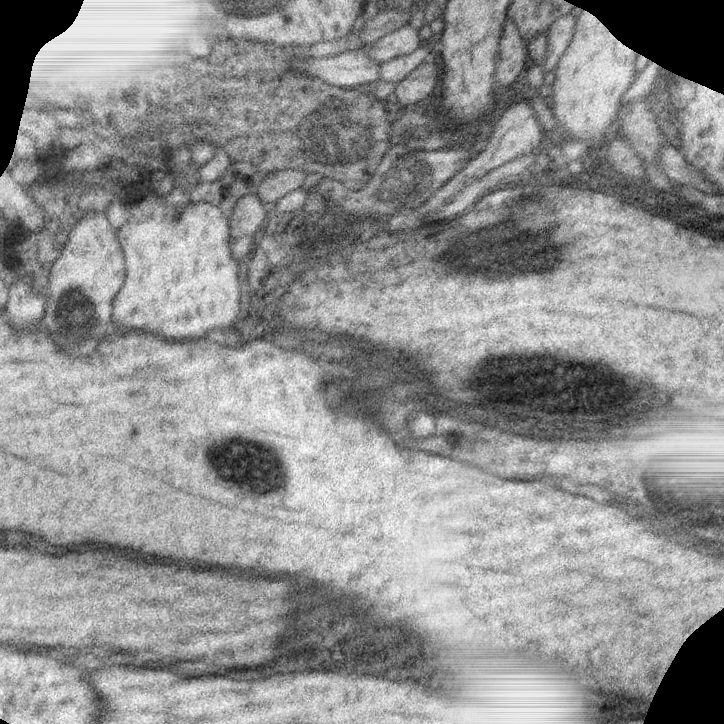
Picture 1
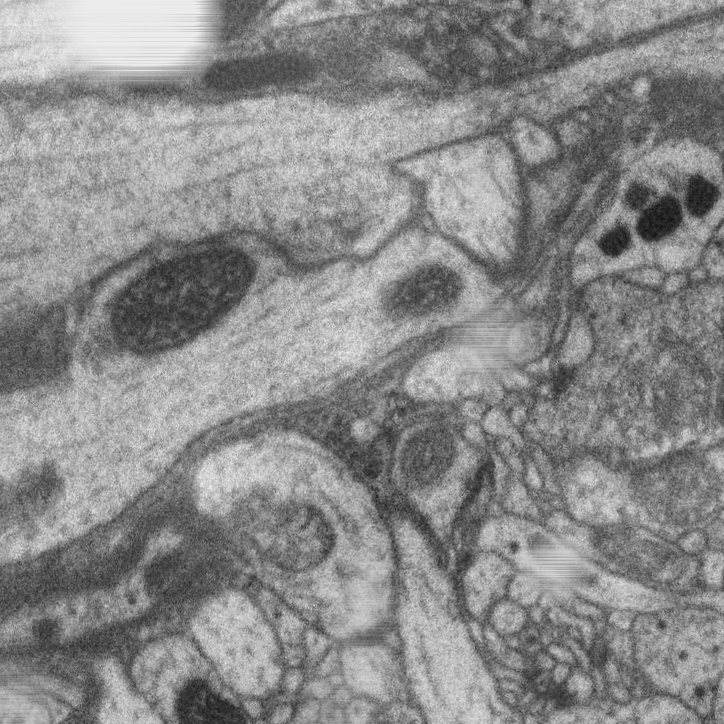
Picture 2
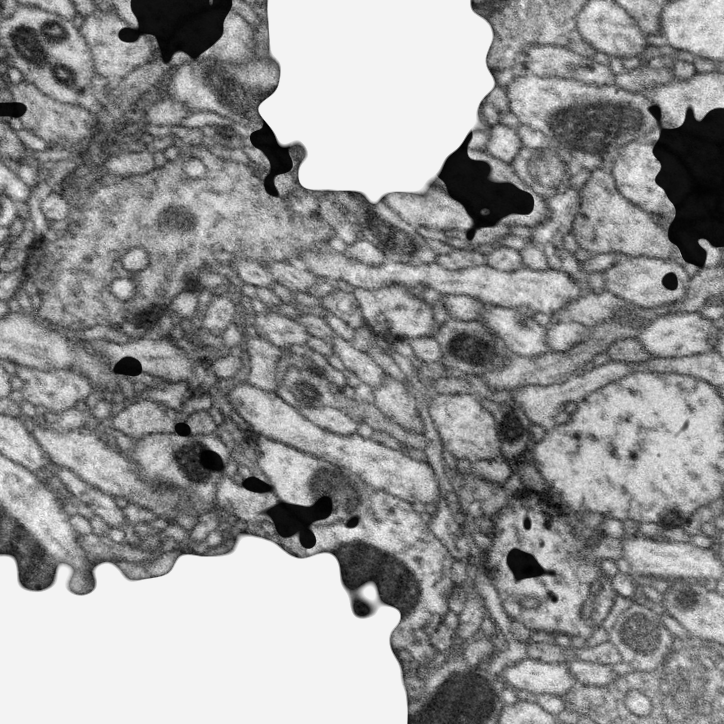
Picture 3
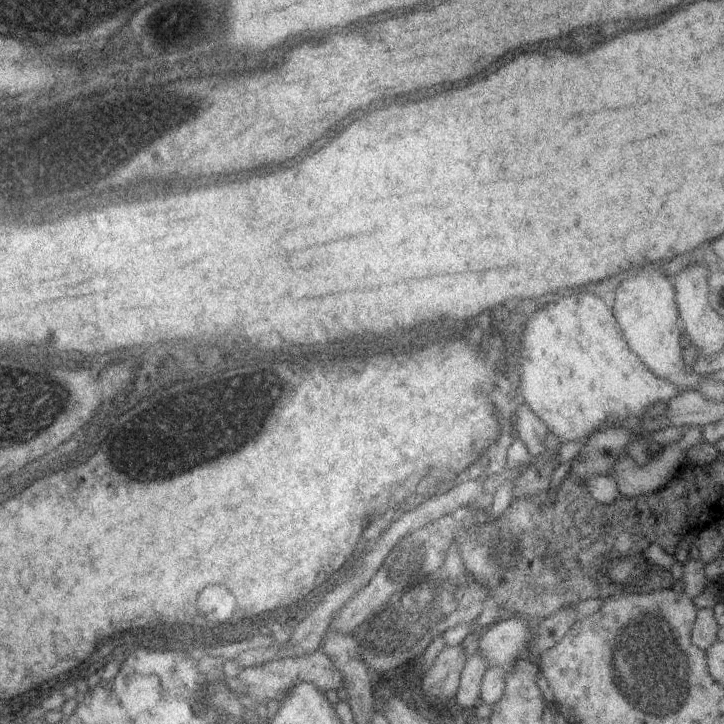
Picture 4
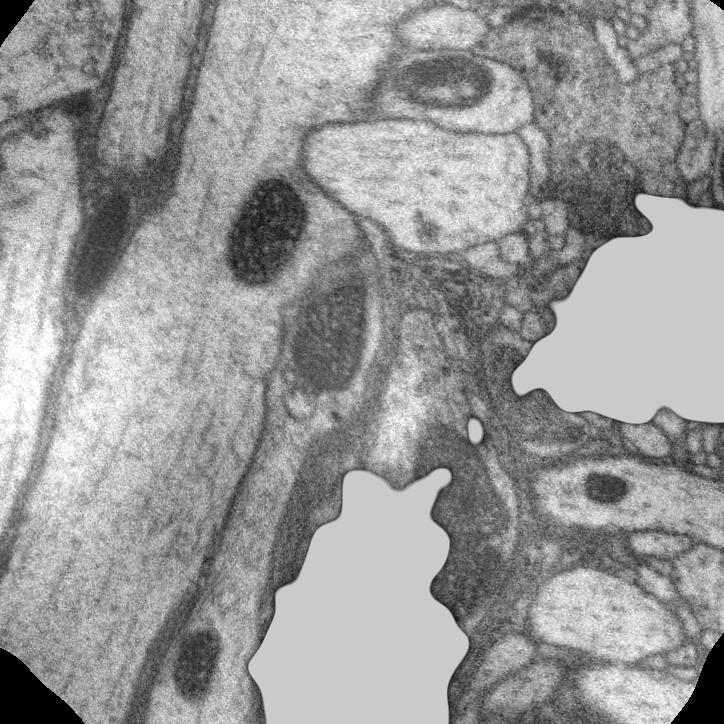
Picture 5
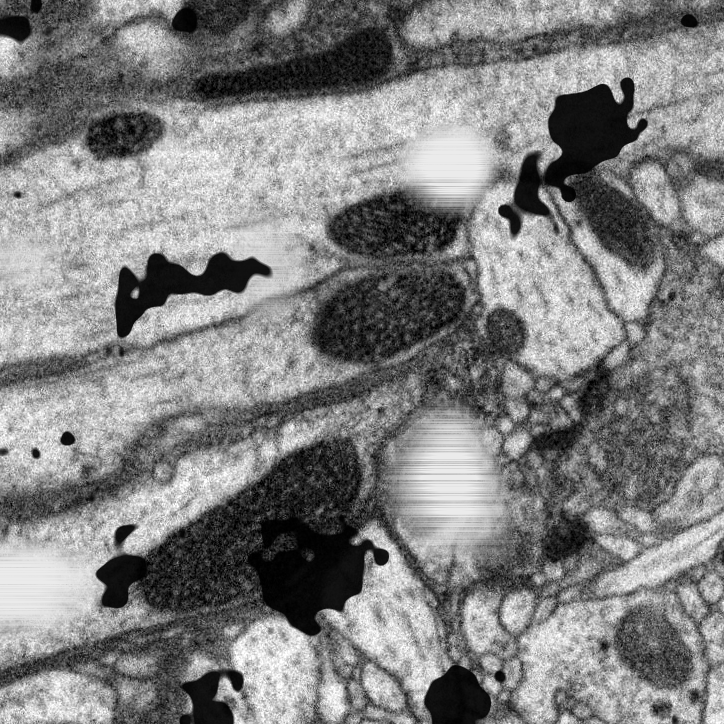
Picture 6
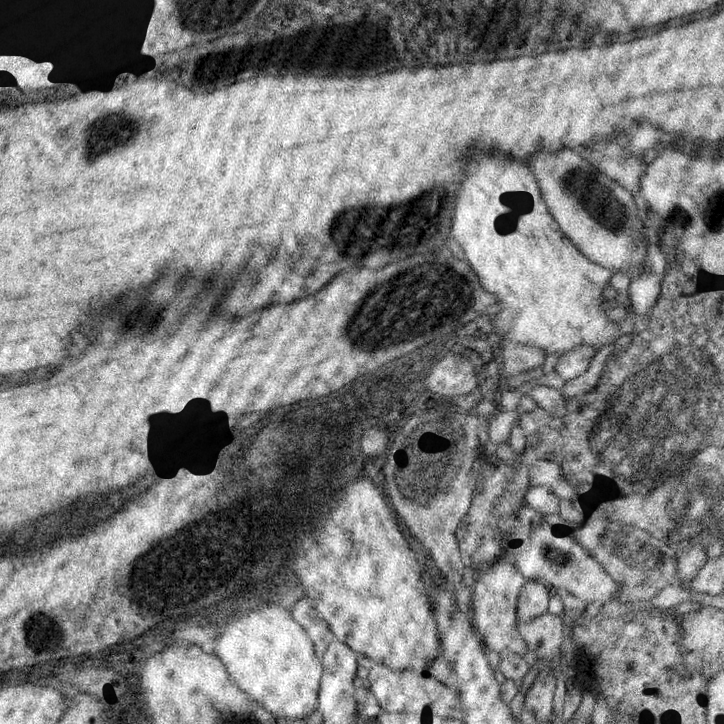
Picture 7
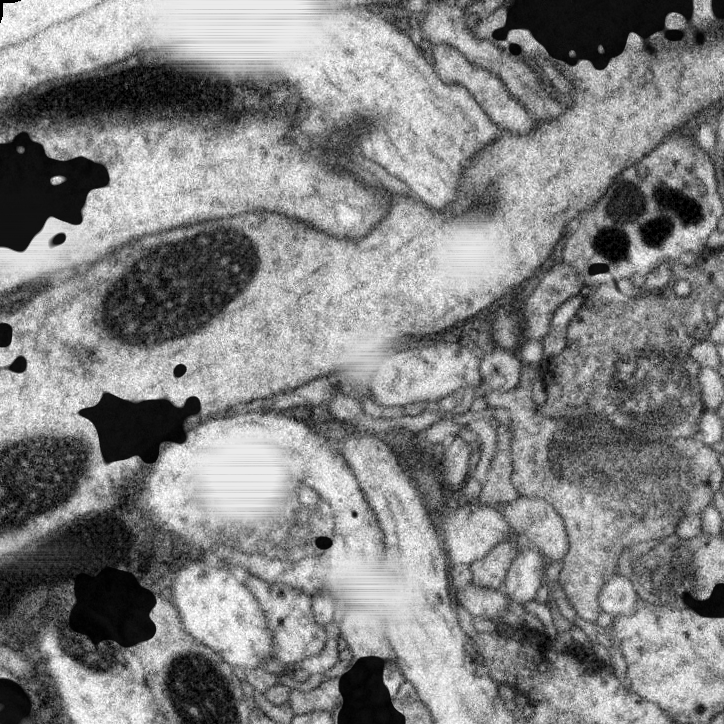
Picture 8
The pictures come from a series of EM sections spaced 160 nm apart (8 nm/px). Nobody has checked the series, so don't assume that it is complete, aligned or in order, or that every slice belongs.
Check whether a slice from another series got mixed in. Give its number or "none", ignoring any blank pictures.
3

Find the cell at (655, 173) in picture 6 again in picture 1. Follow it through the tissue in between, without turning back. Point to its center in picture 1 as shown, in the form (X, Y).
(25, 306)

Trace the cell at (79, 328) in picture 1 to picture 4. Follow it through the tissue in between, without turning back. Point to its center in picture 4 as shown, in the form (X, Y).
(644, 306)

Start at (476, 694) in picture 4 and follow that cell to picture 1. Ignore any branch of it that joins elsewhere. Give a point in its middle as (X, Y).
(393, 71)

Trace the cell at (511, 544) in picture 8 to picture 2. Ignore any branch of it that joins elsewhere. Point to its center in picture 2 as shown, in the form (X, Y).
(484, 580)

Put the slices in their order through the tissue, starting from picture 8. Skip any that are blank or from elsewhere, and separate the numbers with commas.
8, 2, 7, 6, 5, 1, 4

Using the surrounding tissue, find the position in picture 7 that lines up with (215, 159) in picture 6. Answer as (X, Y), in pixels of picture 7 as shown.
(217, 154)

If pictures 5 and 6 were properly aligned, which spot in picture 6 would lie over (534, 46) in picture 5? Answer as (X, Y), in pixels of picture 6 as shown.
(706, 300)

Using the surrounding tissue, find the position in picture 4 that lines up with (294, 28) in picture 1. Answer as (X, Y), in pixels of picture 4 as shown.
(593, 620)

